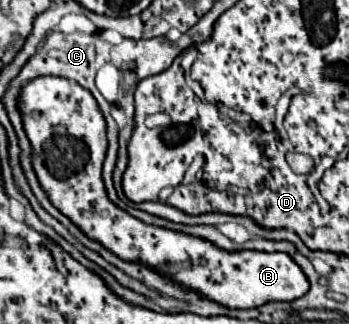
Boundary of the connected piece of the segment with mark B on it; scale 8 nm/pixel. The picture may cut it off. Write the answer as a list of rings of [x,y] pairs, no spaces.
[[[38,76],[22,86],[18,94],[18,110],[22,116],[22,124],[26,130],[26,136],[32,146],[32,166],[38,176],[38,182],[42,190],[46,192],[48,200],[64,214],[68,216],[88,238],[100,242],[104,248],[108,248],[112,254],[126,262],[140,262],[148,266],[150,270],[158,272],[160,276],[188,288],[194,292],[200,292],[200,296],[218,302],[226,308],[258,308],[268,302],[290,302],[300,296],[304,296],[310,288],[304,272],[290,260],[288,254],[282,252],[256,252],[256,250],[242,250],[242,252],[226,252],[216,248],[214,244],[206,244],[206,240],[198,240],[188,234],[172,232],[158,226],[148,226],[140,222],[138,218],[132,218],[124,210],[116,208],[104,190],[102,182],[102,162],[106,156],[106,122],[102,112],[96,106],[96,100],[90,92],[86,92],[80,84],[74,84],[72,80],[62,80],[58,76]]]

